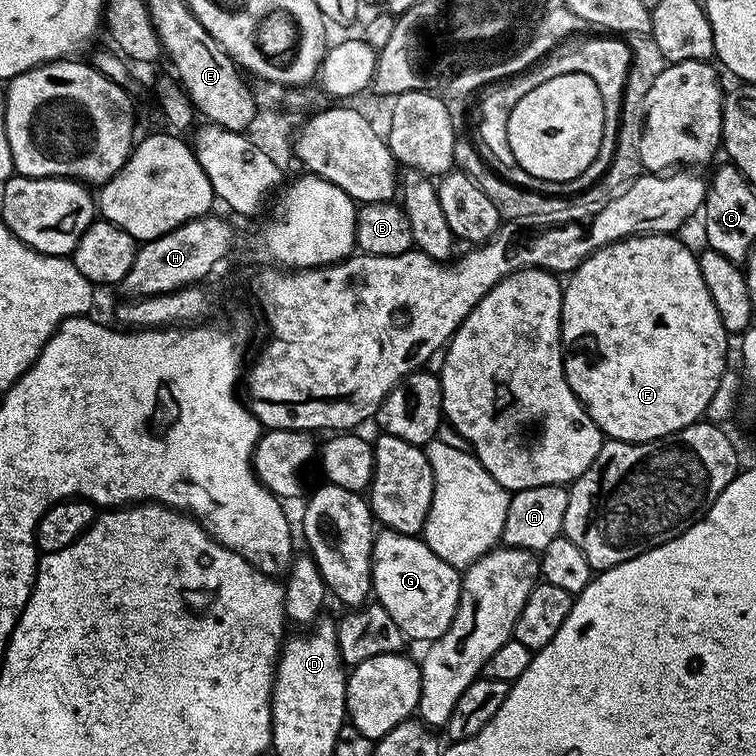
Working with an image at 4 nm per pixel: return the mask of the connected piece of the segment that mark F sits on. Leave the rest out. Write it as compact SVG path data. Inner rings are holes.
M654 232L643 236L627 236L625 240L616 240L605 248L591 252L567 277L563 285L564 301L560 307L560 338L564 351L564 373L568 385L580 399L592 421L599 426L605 437L625 440L631 444L641 444L647 440L660 440L663 436L674 434L686 426L697 423L705 415L710 400L718 389L719 379L726 375L724 359L728 356L730 333L722 326L722 318L702 282L702 270L697 253L691 252L676 234Z

